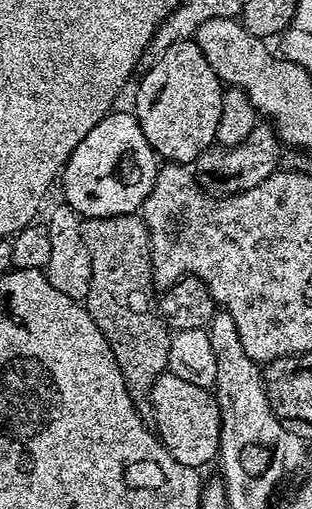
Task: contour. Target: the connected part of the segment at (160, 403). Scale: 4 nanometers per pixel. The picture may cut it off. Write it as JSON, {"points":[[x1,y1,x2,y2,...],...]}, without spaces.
{"points":[[165,372,152,385,152,416,155,433,160,443,178,460,186,464,204,468,207,462,215,463,220,452,220,406,211,389,198,387,182,380,181,377]]}

